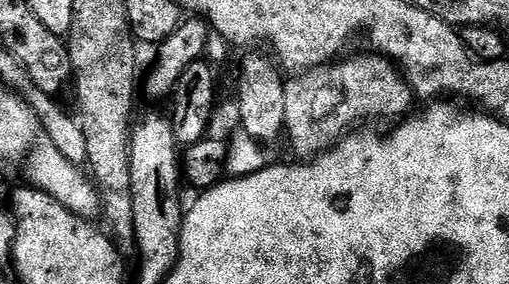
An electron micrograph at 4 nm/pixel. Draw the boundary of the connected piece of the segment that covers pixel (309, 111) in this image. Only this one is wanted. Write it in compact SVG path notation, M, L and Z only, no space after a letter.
M343 57L291 77L285 83L284 134L287 139L290 137L290 146L299 154L299 159L309 160L337 146L341 138L357 127L354 126L357 122L366 122L369 118L402 120L411 113L410 105L416 102L416 95L402 71L388 58L373 57Z

